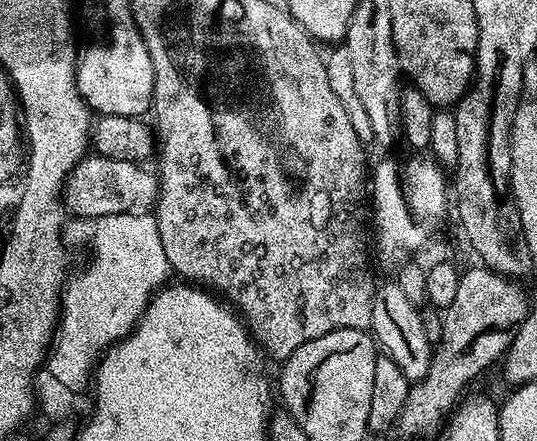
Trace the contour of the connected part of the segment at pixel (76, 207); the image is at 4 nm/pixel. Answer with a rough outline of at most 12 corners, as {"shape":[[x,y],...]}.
{"shape":[[101,154],[64,182],[69,215],[95,220],[155,207],[157,175]]}

